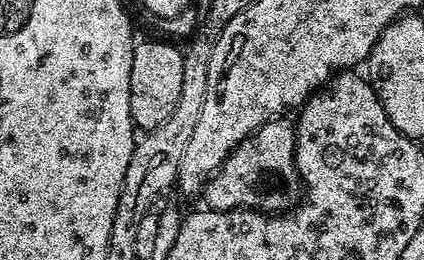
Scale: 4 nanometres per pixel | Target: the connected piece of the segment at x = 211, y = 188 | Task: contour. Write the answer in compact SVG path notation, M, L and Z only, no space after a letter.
M288 117L265 122L250 138L229 153L229 159L203 187L204 205L210 210L259 210L263 214L289 212L302 201L303 187L293 159L297 132Z

